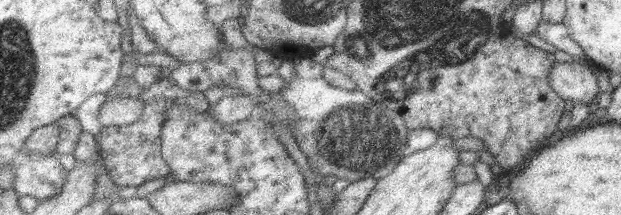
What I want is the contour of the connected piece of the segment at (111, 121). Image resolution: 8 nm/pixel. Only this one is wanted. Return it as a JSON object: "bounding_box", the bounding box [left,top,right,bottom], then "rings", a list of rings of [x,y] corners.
{"bounding_box":[100,96,146,127],"rings":[[[140,96],[108,100],[100,110],[102,125],[104,127],[120,127],[134,123],[144,114],[145,107],[146,101]]]}

